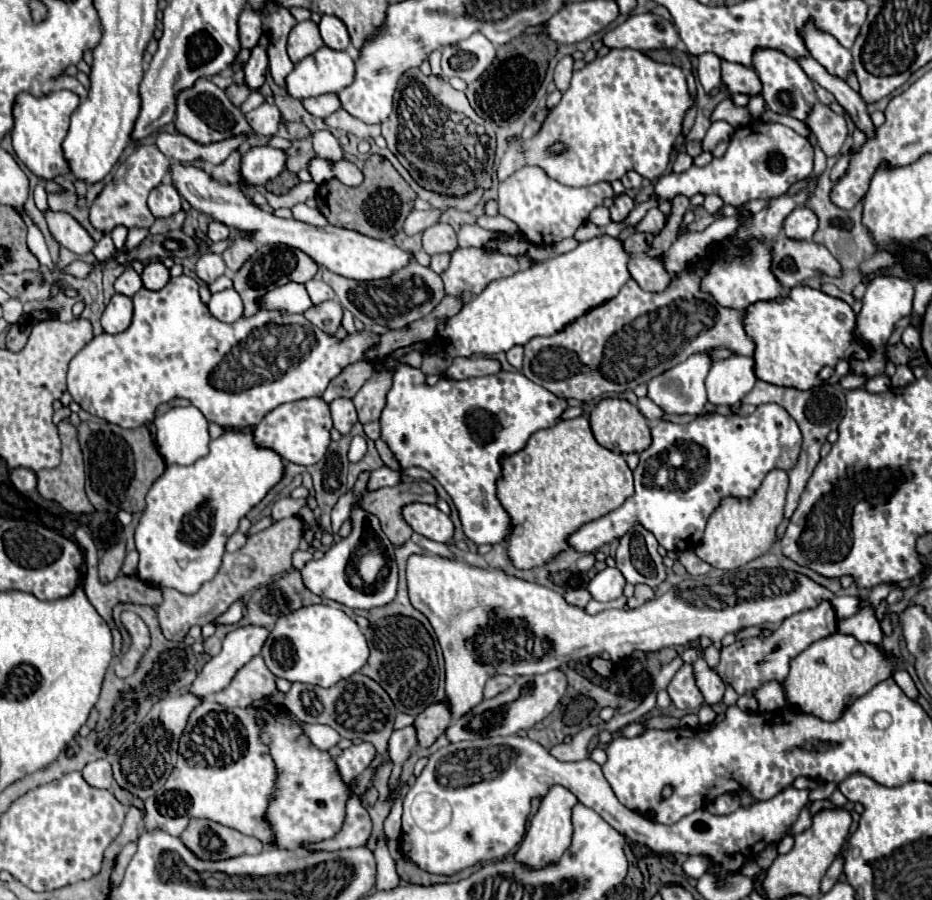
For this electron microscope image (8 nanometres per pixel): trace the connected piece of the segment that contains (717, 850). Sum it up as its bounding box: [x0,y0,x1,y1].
[401,735,810,877]

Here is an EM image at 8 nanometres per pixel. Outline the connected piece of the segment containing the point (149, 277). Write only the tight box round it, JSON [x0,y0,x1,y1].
[141,263,171,291]

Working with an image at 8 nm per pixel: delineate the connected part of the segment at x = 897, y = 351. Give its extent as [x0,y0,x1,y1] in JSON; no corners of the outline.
[851,275,913,377]

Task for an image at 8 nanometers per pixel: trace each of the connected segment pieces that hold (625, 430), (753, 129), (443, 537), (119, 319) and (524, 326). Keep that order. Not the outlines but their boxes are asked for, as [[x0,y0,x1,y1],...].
[[589,399,651,453],[655,121,813,207],[403,503,453,543],[101,295,133,335],[437,235,631,357]]

